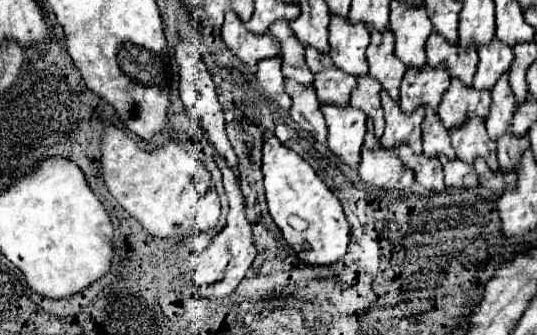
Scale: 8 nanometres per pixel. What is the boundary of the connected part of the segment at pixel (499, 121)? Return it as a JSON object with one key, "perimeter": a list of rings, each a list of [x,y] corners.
{"perimeter":[[[503,73],[493,91],[491,91],[491,109],[489,115],[485,119],[485,127],[491,139],[497,139],[501,133],[505,133],[505,129],[509,129],[509,121],[513,119],[515,113],[515,97],[513,91],[509,87],[509,75]]]}

